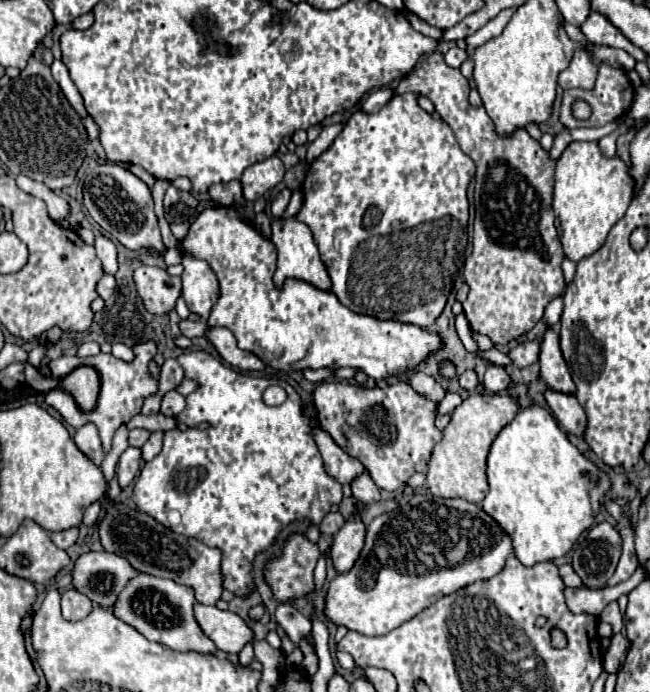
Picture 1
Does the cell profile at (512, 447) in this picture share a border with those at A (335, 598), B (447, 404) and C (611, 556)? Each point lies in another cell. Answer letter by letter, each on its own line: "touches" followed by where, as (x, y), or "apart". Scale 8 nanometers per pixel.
A: touches (500, 527)
B: apart
C: touches (574, 544)

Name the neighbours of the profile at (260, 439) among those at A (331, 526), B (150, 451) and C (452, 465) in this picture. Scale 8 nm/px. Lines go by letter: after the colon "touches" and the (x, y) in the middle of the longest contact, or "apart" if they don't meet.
A: touches (323, 517)
B: touches (159, 451)
C: apart

